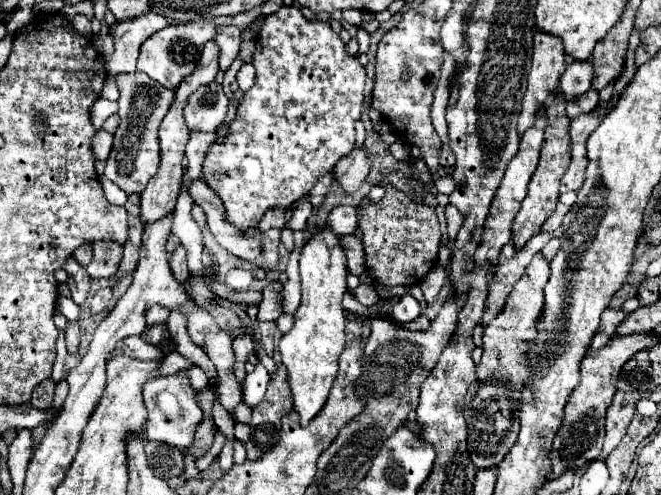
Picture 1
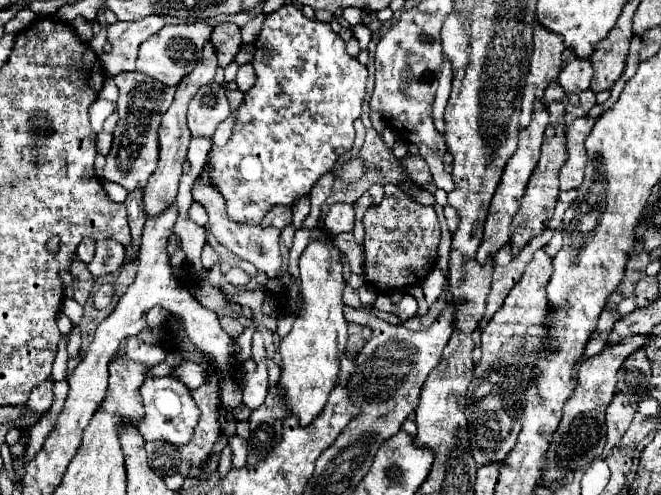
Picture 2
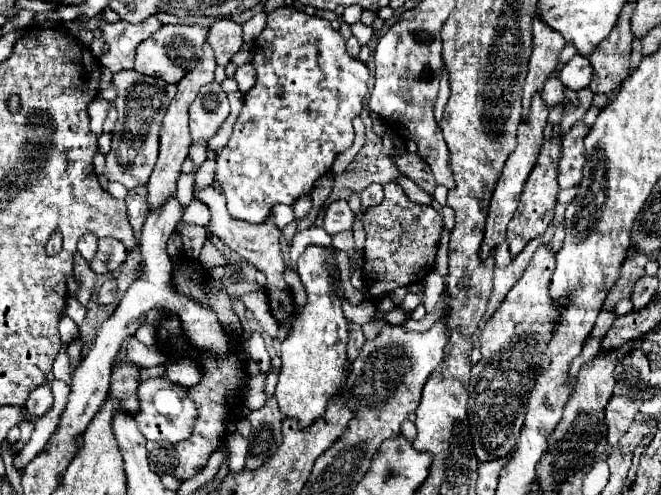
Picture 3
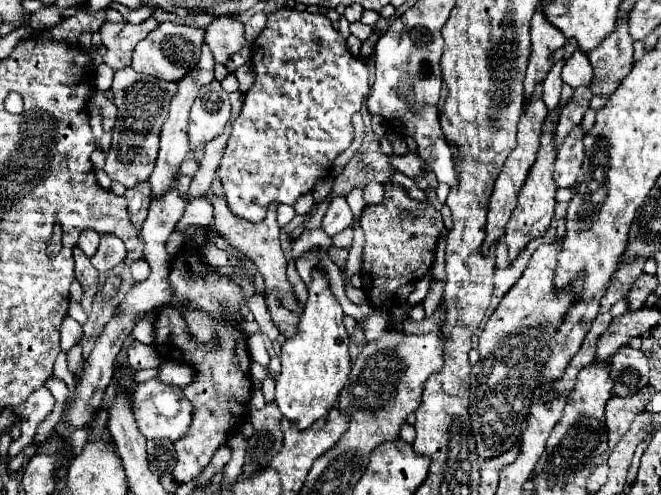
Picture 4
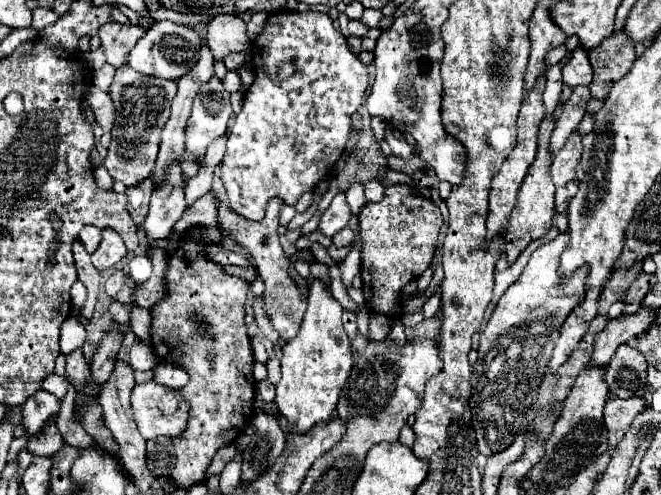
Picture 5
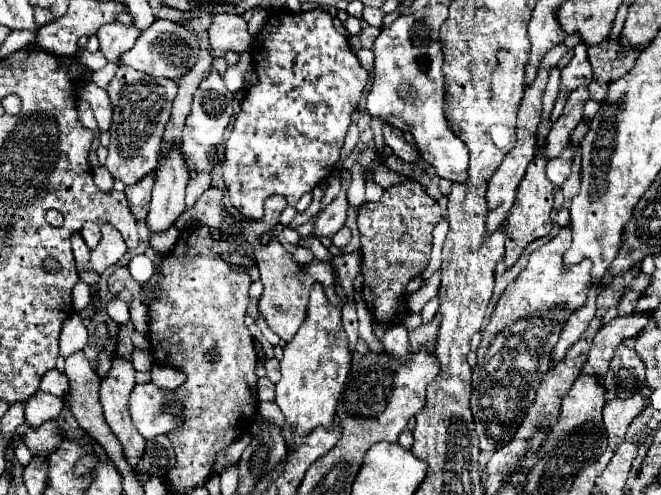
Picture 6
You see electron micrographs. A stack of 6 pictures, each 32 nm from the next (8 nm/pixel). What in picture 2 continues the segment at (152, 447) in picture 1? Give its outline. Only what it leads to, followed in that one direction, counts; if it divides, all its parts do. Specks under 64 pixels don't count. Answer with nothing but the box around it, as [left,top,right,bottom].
[146,442,178,476]

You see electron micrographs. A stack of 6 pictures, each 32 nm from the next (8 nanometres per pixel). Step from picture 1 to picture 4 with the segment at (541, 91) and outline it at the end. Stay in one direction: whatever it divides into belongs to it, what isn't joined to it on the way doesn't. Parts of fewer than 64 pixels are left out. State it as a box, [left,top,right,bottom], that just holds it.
[524,8,566,98]

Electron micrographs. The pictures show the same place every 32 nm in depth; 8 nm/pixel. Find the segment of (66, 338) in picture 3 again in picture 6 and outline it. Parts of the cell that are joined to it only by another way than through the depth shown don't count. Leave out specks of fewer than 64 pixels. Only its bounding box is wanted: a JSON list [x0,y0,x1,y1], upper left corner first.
[60,314,88,358]

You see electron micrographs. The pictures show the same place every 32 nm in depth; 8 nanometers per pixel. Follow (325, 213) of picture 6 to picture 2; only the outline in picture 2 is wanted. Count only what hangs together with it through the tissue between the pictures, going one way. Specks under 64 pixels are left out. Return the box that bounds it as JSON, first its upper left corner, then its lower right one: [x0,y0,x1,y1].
[324,204,356,236]

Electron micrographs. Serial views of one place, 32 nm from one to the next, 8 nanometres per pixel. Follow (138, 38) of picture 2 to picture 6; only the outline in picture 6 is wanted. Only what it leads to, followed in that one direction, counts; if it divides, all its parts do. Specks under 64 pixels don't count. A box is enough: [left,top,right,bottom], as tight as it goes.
[96,22,142,64]

